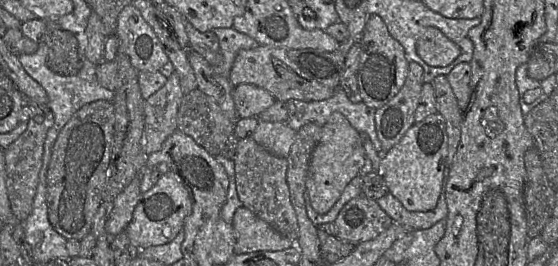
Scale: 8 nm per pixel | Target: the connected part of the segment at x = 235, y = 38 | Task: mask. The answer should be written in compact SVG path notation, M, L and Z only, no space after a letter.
M233 27L216 28L212 32L218 37L222 56L221 63L213 67L216 73L228 78L237 54L241 50L255 48L258 43L250 36L238 32Z

